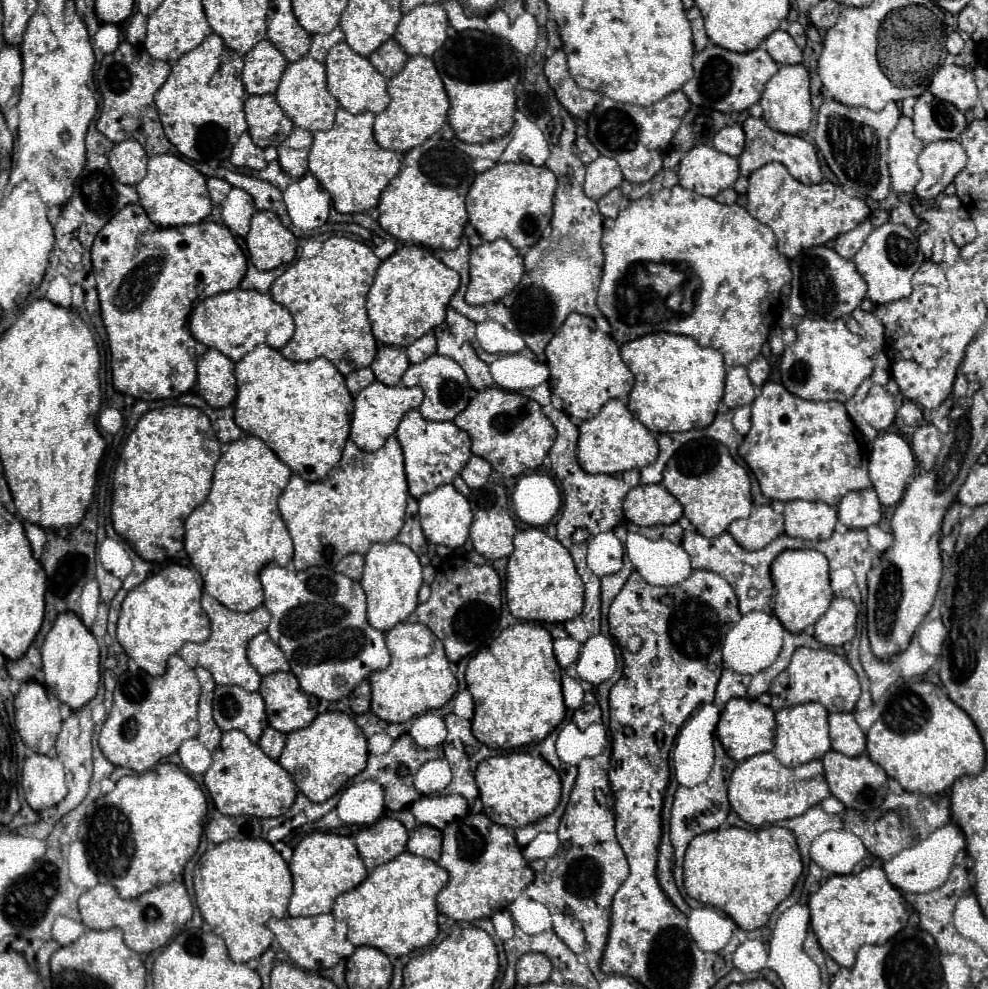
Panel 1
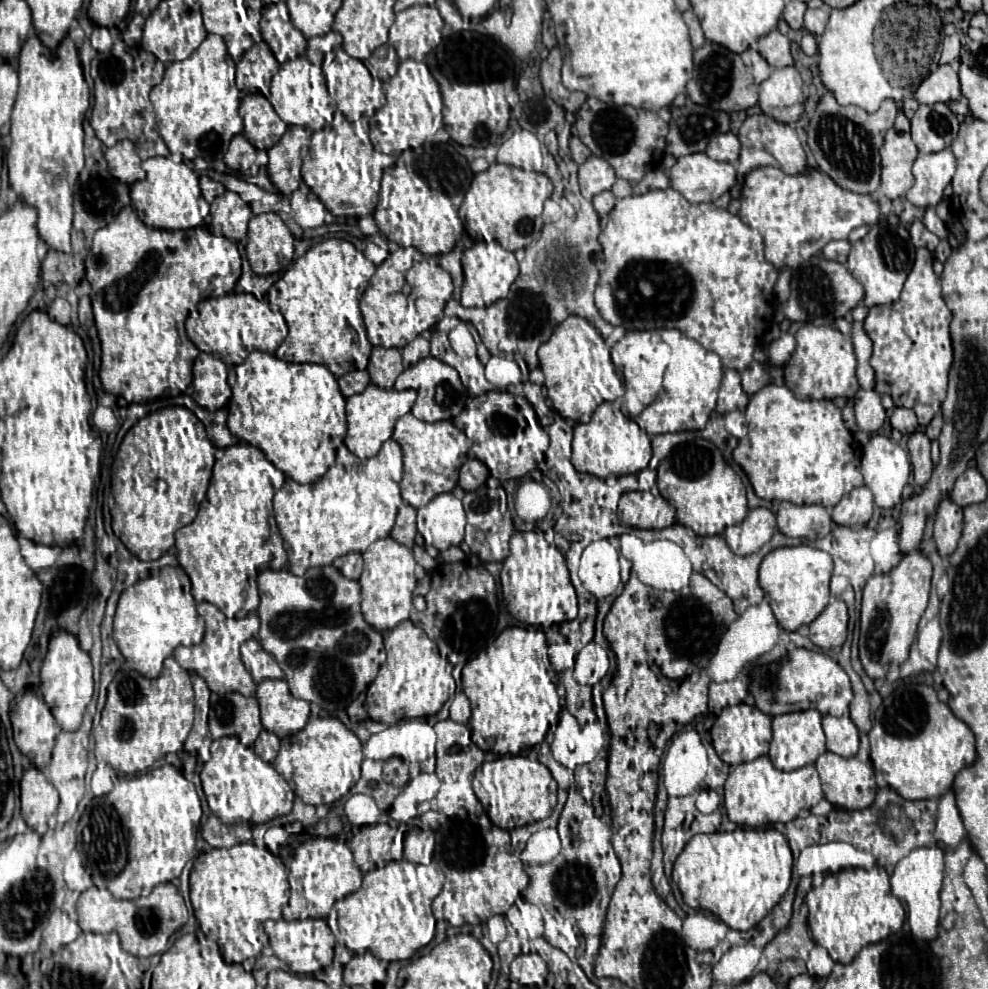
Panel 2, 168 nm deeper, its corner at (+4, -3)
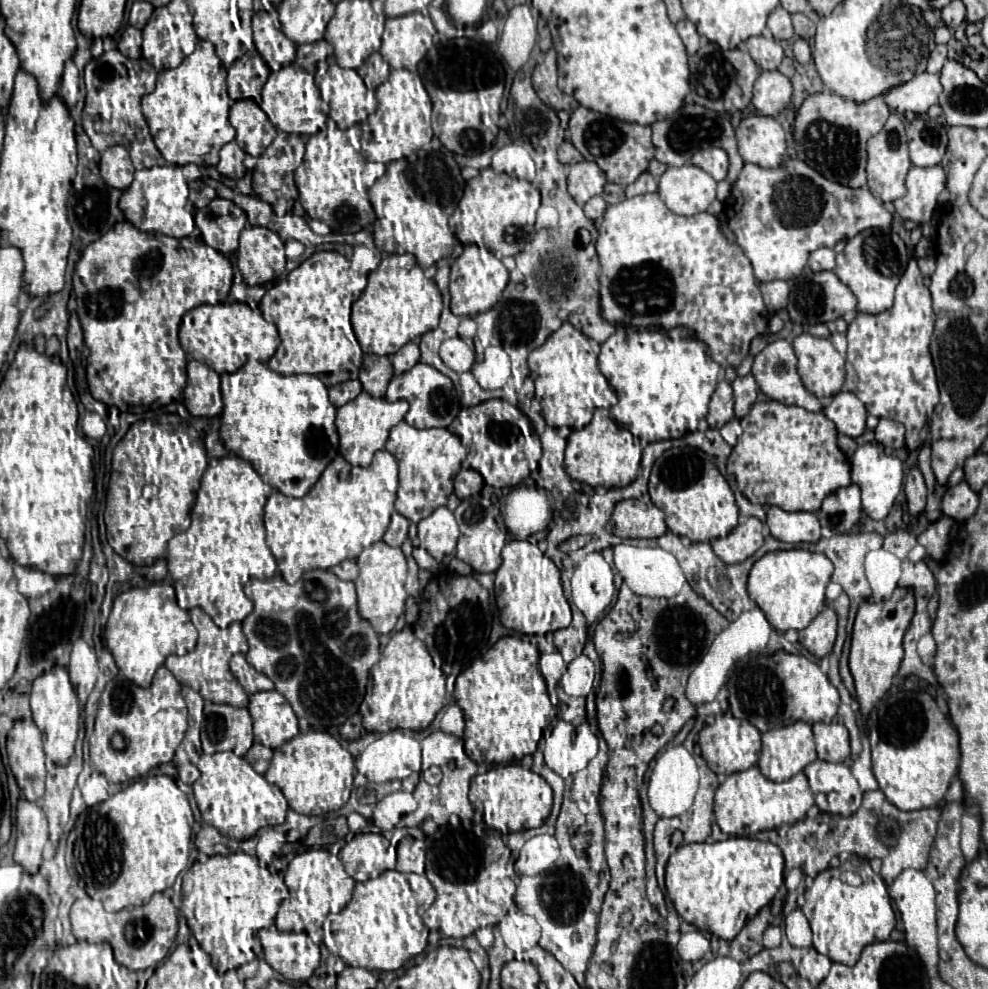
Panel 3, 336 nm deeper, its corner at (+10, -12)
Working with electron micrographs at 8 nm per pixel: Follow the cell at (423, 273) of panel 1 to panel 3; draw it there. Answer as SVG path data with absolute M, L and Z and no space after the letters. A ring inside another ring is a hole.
M390 254L368 274L368 286L352 304L352 328L362 352L392 356L400 346L434 330L440 312L442 296L436 282L424 276L416 258L412 254Z

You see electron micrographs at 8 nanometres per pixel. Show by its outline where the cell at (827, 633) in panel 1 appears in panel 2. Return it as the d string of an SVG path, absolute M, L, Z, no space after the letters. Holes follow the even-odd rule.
M832 599L828 607L810 623L810 641L822 649L842 647L848 637L848 609L842 599Z

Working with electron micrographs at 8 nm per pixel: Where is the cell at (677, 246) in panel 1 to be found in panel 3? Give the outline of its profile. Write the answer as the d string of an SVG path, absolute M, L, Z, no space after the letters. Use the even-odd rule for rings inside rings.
M658 194L626 198L620 204L608 206L596 240L596 250L602 266L600 304L608 322L624 326L662 326L664 330L678 324L686 326L708 344L712 358L722 368L738 368L748 354L752 338L768 330L768 314L752 274L752 264L738 244L728 244L716 218L708 212L694 216L674 214L664 206Z

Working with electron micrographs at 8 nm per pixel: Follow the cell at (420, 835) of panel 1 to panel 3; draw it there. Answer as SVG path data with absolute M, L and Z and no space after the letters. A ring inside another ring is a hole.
M408 834L398 842L398 862L396 870L398 872L416 872L424 874L424 860L426 860L426 846L422 834Z

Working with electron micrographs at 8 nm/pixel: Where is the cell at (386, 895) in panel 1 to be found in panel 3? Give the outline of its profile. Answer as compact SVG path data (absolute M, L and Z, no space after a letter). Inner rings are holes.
M388 870L384 874L380 874L374 880L368 882L358 882L354 888L354 896L350 900L350 904L336 914L329 913L323 923L323 943L332 955L342 958L348 966L362 967L366 970L378 972L396 971L406 962L418 956L420 952L424 952L426 948L426 938L428 938L428 928L422 922L422 914L426 912L426 908L430 908L434 894L430 888L430 882L426 880L426 906L418 902L414 890L410 888L410 882L406 878L406 874L398 872L398 870Z

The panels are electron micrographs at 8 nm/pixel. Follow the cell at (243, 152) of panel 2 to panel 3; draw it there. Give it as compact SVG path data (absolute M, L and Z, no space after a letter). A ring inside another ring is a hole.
M228 142L222 150L220 150L220 162L216 166L216 170L228 178L242 178L246 168L242 164L244 160L244 150L236 144L236 142Z

